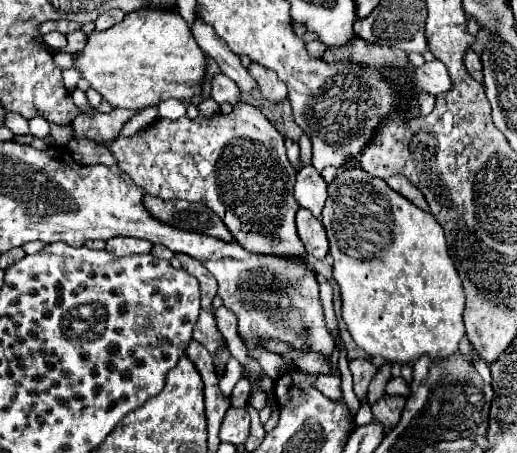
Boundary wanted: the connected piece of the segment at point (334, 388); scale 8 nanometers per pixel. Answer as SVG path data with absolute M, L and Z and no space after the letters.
M332 355L330 357L330 367L332 367L332 373L330 375L318 375L318 379L316 379L316 383L320 383L320 391L326 395L328 393L328 397L332 399L338 399L342 393L340 393L340 371L338 371L338 357L336 355Z

